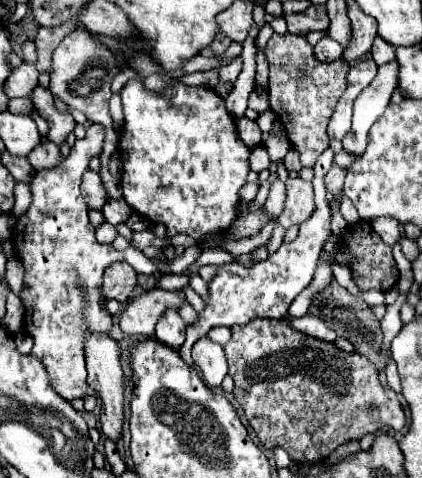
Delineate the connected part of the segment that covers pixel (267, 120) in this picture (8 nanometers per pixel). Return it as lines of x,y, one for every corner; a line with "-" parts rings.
269,108
267,112
259,114
259,118
257,118
257,124
259,124
259,128
263,134
269,134
275,120
277,120
277,114
273,114
273,110

